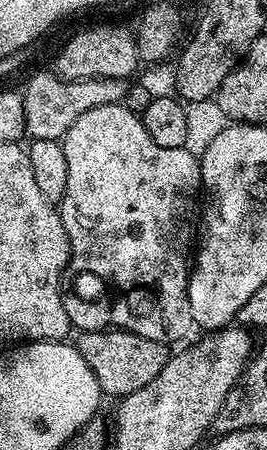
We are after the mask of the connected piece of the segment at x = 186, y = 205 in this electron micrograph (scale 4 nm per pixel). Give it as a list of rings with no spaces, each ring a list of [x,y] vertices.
[[[122,104],[114,106],[102,106],[101,108],[89,108],[69,128],[67,135],[61,140],[65,148],[65,160],[69,163],[69,184],[65,188],[65,196],[57,204],[59,219],[65,228],[65,236],[69,236],[71,245],[70,265],[100,278],[103,282],[111,285],[111,291],[104,298],[96,302],[86,302],[79,294],[64,293],[63,303],[65,304],[65,316],[69,316],[72,327],[76,331],[86,332],[89,330],[105,330],[115,327],[121,330],[128,330],[131,334],[145,336],[145,340],[157,340],[174,344],[193,330],[191,313],[189,312],[189,292],[187,291],[187,280],[189,277],[189,259],[193,254],[193,234],[191,238],[191,225],[196,225],[195,201],[201,198],[201,187],[203,185],[203,174],[199,171],[199,158],[191,155],[183,148],[161,148],[161,144],[153,141],[153,136],[145,132],[145,124],[140,115],[129,112],[129,108]]]

